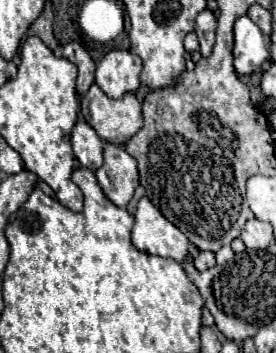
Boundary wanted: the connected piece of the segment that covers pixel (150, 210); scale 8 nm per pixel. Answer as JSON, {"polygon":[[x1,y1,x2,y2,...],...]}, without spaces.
{"polygon":[[148,197,138,201,134,213,134,229,132,229,132,243,150,255,170,257,182,263,188,255,188,239,184,233,172,225]]}

